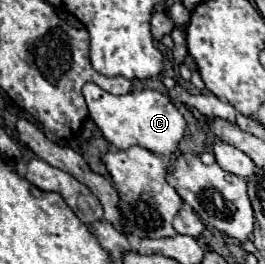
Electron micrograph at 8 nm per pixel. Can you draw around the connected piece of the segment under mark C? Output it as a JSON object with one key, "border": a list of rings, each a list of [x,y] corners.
{"border":[[[86,82],[82,92],[92,120],[98,124],[104,138],[112,146],[120,150],[142,146],[158,156],[170,156],[178,148],[178,142],[182,140],[186,130],[186,120],[166,94],[160,94],[156,90],[140,90],[124,96],[114,96],[94,82]]]}

